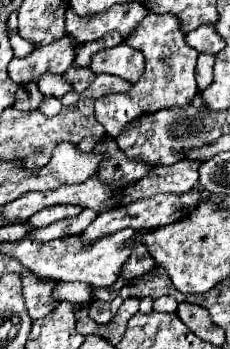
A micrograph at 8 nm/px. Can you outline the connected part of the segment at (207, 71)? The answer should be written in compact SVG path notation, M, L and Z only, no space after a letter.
M200 54L198 66L196 66L196 82L198 90L206 90L214 80L214 56L212 54Z

